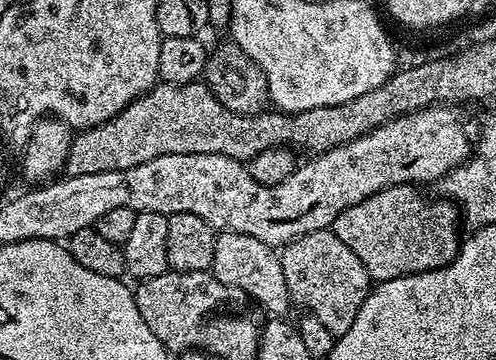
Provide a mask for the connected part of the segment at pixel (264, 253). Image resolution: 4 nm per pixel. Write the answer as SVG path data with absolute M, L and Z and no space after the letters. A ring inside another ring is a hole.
M240 232L219 233L212 273L216 280L220 280L220 284L240 288L240 292L247 294L251 302L263 311L266 309L267 315L286 316L289 315L289 310L292 310L288 280L284 280L284 268L279 251L252 236L244 236Z

